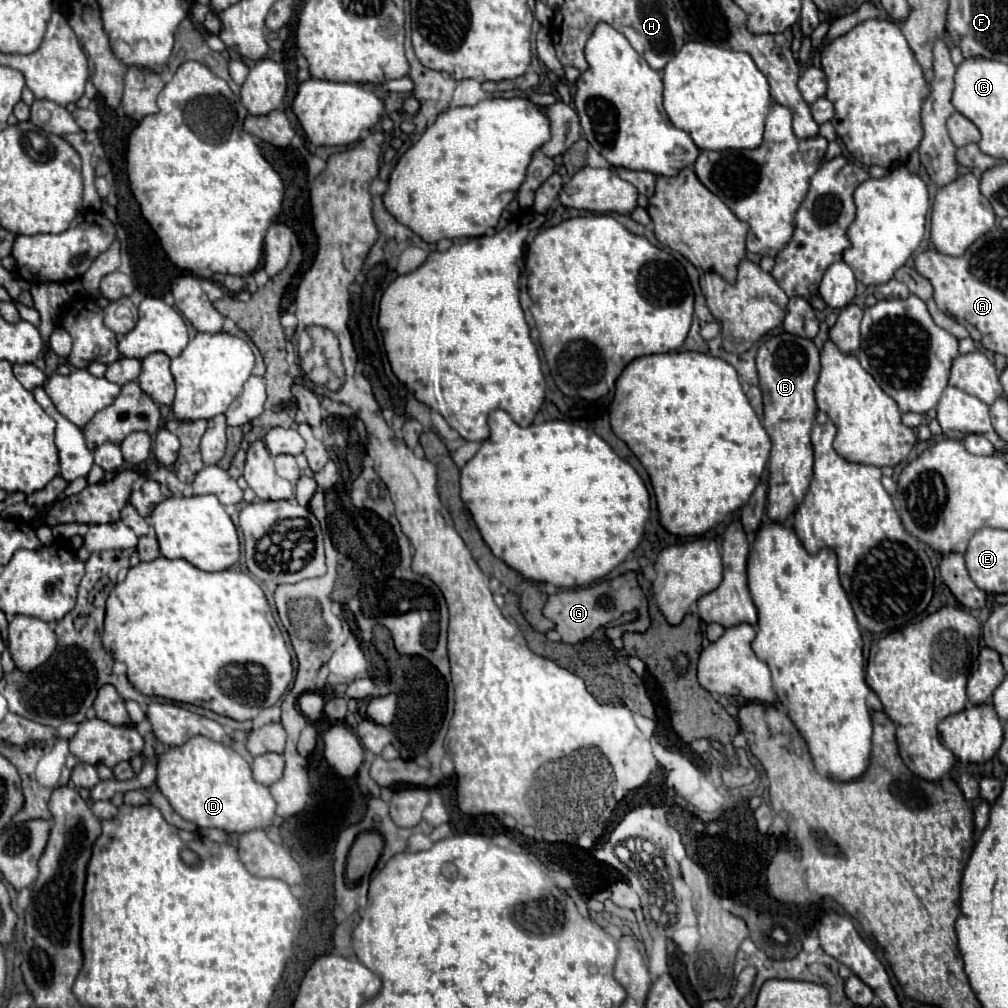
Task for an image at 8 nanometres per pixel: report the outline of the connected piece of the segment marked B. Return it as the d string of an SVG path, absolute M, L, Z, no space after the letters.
M779 333L759 347L757 371L765 405L763 425L773 443L769 457L767 511L773 521L785 523L787 515L793 513L803 501L813 475L813 445L809 435L817 411L813 387L819 377L819 349L811 339L793 333Z

